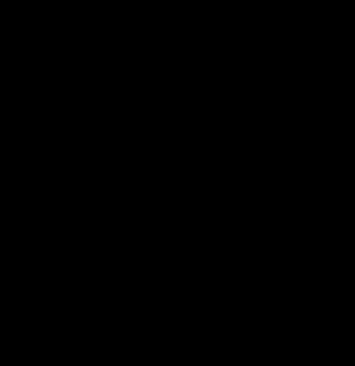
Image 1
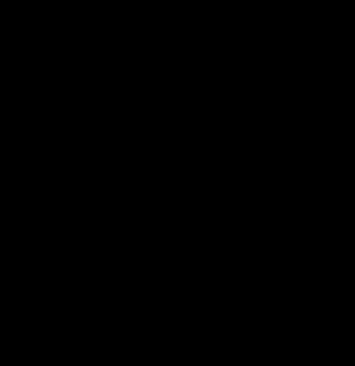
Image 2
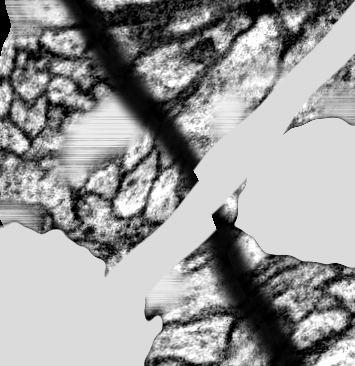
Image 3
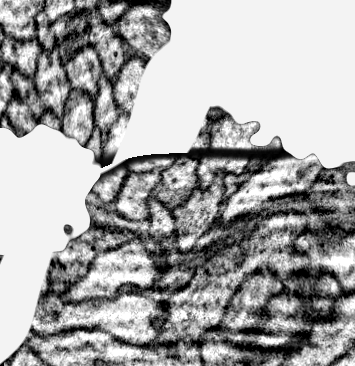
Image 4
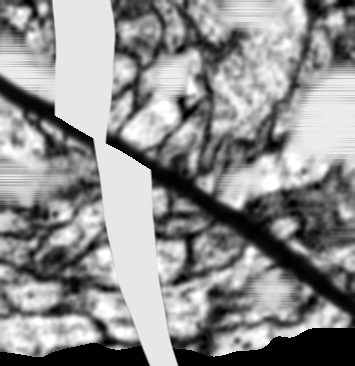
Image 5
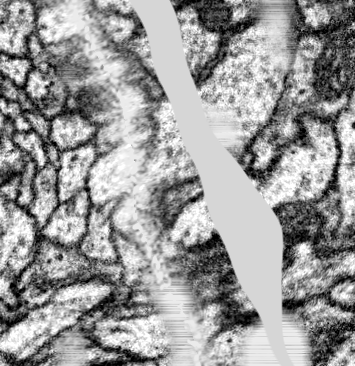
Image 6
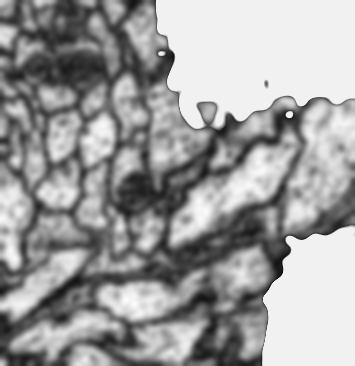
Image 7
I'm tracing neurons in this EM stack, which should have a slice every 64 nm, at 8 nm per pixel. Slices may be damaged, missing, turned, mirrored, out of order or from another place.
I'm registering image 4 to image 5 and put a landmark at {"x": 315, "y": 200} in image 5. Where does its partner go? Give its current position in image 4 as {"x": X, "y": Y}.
{"x": 307, "y": 205}

